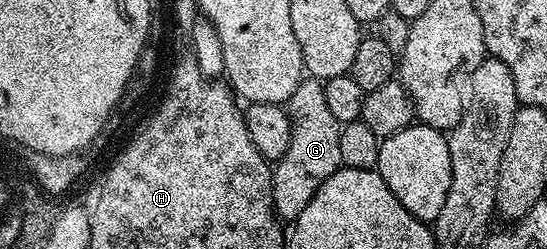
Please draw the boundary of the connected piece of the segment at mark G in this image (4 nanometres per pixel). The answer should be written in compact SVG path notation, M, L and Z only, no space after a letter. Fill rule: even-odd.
M309 76L303 77L300 84L296 84L296 92L284 103L286 112L290 116L292 124L292 140L288 144L288 152L284 152L281 160L273 163L272 173L274 176L274 187L272 196L274 197L274 210L283 223L293 223L295 218L308 208L308 200L316 196L320 184L328 176L332 176L342 166L342 157L340 156L340 123L336 116L332 116L332 111L328 108L328 99L324 97L324 85L319 79Z

